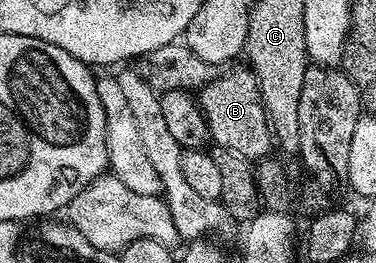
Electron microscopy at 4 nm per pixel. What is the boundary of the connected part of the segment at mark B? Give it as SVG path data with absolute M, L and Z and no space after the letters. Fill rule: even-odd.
M230 67L230 72L222 71L211 83L199 92L199 103L205 120L209 124L212 143L219 148L235 150L250 162L261 162L272 148L275 148L273 129L269 126L269 116L261 102L259 86L248 67Z

